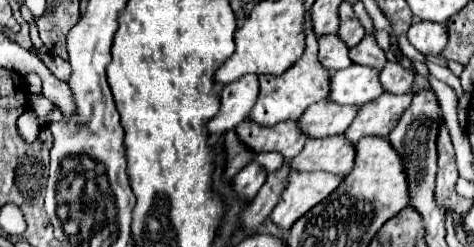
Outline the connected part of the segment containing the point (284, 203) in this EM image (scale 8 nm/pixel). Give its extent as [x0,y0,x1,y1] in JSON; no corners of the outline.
[271,172,343,230]

